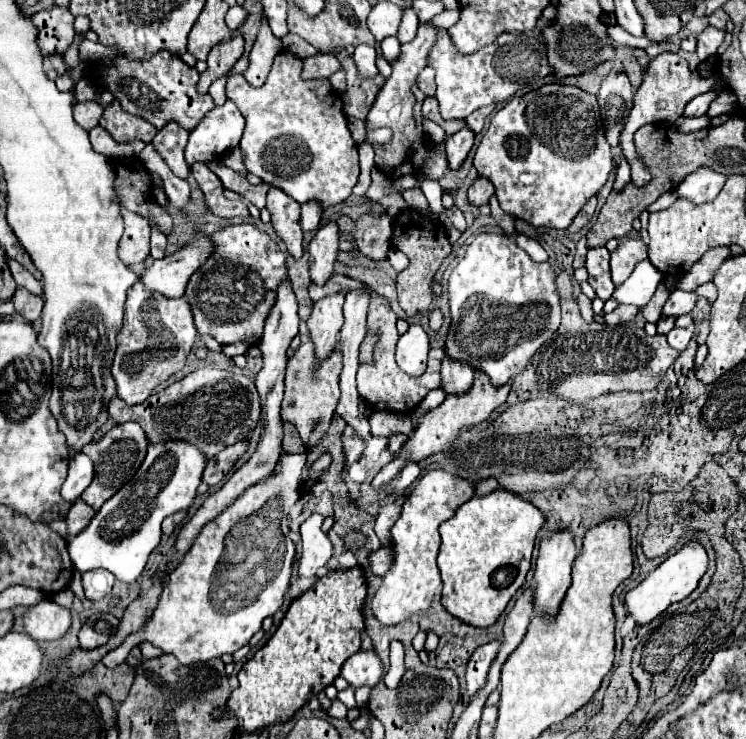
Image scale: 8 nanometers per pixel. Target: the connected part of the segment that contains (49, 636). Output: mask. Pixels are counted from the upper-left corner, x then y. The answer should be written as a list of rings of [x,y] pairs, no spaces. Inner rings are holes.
[[[44,599],[28,607],[24,615],[24,627],[36,641],[58,641],[72,625],[70,609]]]

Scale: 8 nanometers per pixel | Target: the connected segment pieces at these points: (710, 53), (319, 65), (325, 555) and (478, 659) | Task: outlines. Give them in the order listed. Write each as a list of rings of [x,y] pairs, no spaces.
[[[708,25],[708,27],[702,31],[702,35],[698,37],[696,55],[700,57],[700,61],[706,61],[708,57],[714,57],[714,55],[716,55],[716,49],[720,47],[722,41],[724,41],[724,31]]]
[[[318,53],[312,57],[304,59],[304,69],[302,69],[302,77],[304,79],[328,79],[330,75],[334,75],[340,69],[340,61],[332,55],[332,53]]]
[[[314,513],[300,525],[302,535],[302,555],[298,561],[298,577],[316,577],[320,569],[332,557],[332,543],[326,533],[322,533],[324,517]]]
[[[490,641],[486,645],[480,645],[468,665],[466,665],[466,685],[468,685],[468,695],[476,695],[476,691],[482,689],[482,683],[486,683],[486,675],[488,675],[488,669],[498,653],[498,647],[500,647],[500,641]]]

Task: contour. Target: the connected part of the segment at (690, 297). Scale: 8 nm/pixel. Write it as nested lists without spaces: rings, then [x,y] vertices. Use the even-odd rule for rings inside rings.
[[[674,291],[670,293],[668,301],[664,303],[664,309],[662,309],[662,315],[666,317],[680,317],[680,315],[686,315],[692,311],[694,303],[696,303],[696,293],[688,293],[688,291]]]

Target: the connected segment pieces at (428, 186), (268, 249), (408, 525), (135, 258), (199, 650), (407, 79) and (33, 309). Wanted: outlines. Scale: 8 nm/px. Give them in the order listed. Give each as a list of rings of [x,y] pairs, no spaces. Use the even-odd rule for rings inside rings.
[[[424,179],[420,185],[421,190],[423,191],[431,210],[433,213],[437,214],[439,220],[447,227],[451,227],[452,224],[446,216],[446,209],[442,205],[442,193],[443,190],[437,181],[432,181]]]
[[[230,225],[210,235],[216,251],[190,277],[186,301],[192,305],[194,323],[200,335],[214,337],[220,345],[238,341],[258,343],[266,313],[276,299],[276,287],[286,279],[286,255],[264,231],[254,225]]]
[[[428,471],[406,497],[400,519],[392,527],[394,539],[394,565],[382,577],[382,585],[376,591],[372,601],[372,611],[376,619],[384,625],[396,625],[402,619],[410,619],[414,615],[424,615],[430,607],[430,601],[442,589],[440,571],[436,565],[436,555],[440,547],[438,527],[442,521],[454,517],[460,505],[464,505],[474,495],[474,485],[466,479],[454,477],[444,471]]]
[[[122,203],[120,211],[124,217],[124,235],[120,241],[120,249],[118,255],[122,259],[124,265],[132,265],[132,263],[140,263],[148,257],[150,251],[150,227],[148,221],[126,211]]]
[[[282,455],[280,467],[258,485],[246,489],[226,511],[222,511],[216,519],[204,525],[200,535],[194,539],[190,551],[178,563],[178,567],[168,575],[168,583],[160,595],[158,607],[152,613],[152,619],[134,635],[102,659],[108,668],[115,668],[126,661],[132,647],[150,641],[160,647],[164,653],[174,655],[182,665],[192,665],[198,661],[208,661],[214,657],[222,657],[224,653],[234,653],[240,647],[248,645],[252,635],[262,627],[262,619],[274,615],[284,601],[284,595],[290,587],[292,561],[296,555],[294,543],[288,537],[288,513],[290,507],[300,499],[298,495],[298,479],[302,467],[306,463],[306,455]]]
[[[420,23],[420,29],[418,29],[416,39],[400,47],[398,59],[390,63],[392,65],[392,75],[386,79],[386,83],[378,91],[378,95],[374,99],[374,105],[370,107],[370,113],[366,117],[366,131],[374,131],[378,127],[388,127],[392,131],[392,139],[388,143],[384,143],[384,145],[372,143],[374,153],[376,153],[374,163],[390,179],[398,179],[398,177],[404,177],[404,175],[418,175],[420,169],[424,167],[424,161],[430,155],[442,151],[442,147],[438,147],[436,143],[432,143],[430,139],[426,139],[426,135],[416,129],[416,119],[414,119],[414,113],[412,113],[414,103],[416,103],[416,97],[410,91],[412,81],[426,67],[428,51],[434,45],[436,31],[438,29],[432,27],[430,23]]]
[[[18,287],[14,297],[12,297],[16,311],[30,323],[36,323],[40,319],[40,313],[44,309],[44,299],[40,295],[32,295],[30,291]]]

